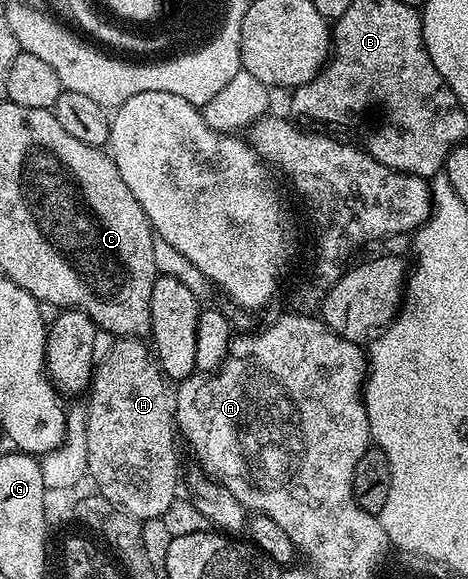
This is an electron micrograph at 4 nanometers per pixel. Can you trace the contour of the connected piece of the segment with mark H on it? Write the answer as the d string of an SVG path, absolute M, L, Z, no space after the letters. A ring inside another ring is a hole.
M121 337L113 340L107 346L104 358L99 358L98 364L95 366L92 374L92 383L90 386L90 394L92 398L86 404L86 412L88 415L88 473L90 477L96 480L99 496L110 499L110 503L114 503L118 507L122 507L126 511L130 511L130 515L134 515L142 523L155 517L163 518L168 507L178 497L176 491L176 480L180 477L180 461L176 458L176 439L178 441L178 430L176 423L176 412L174 410L174 397L168 388L169 382L166 380L164 373L160 370L160 362L156 359L156 354L150 348L147 340L139 337Z

